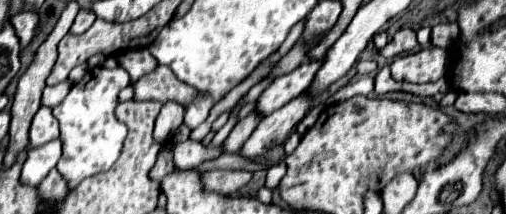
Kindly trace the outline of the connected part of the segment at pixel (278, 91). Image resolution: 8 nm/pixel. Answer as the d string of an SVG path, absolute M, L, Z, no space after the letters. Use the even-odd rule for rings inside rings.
M305 61L303 65L299 65L299 69L277 77L259 97L259 101L255 103L255 113L259 115L269 115L273 111L277 111L279 107L283 107L285 103L289 103L291 99L295 99L297 95L301 95L307 85L313 81L315 71L319 69L321 61Z

